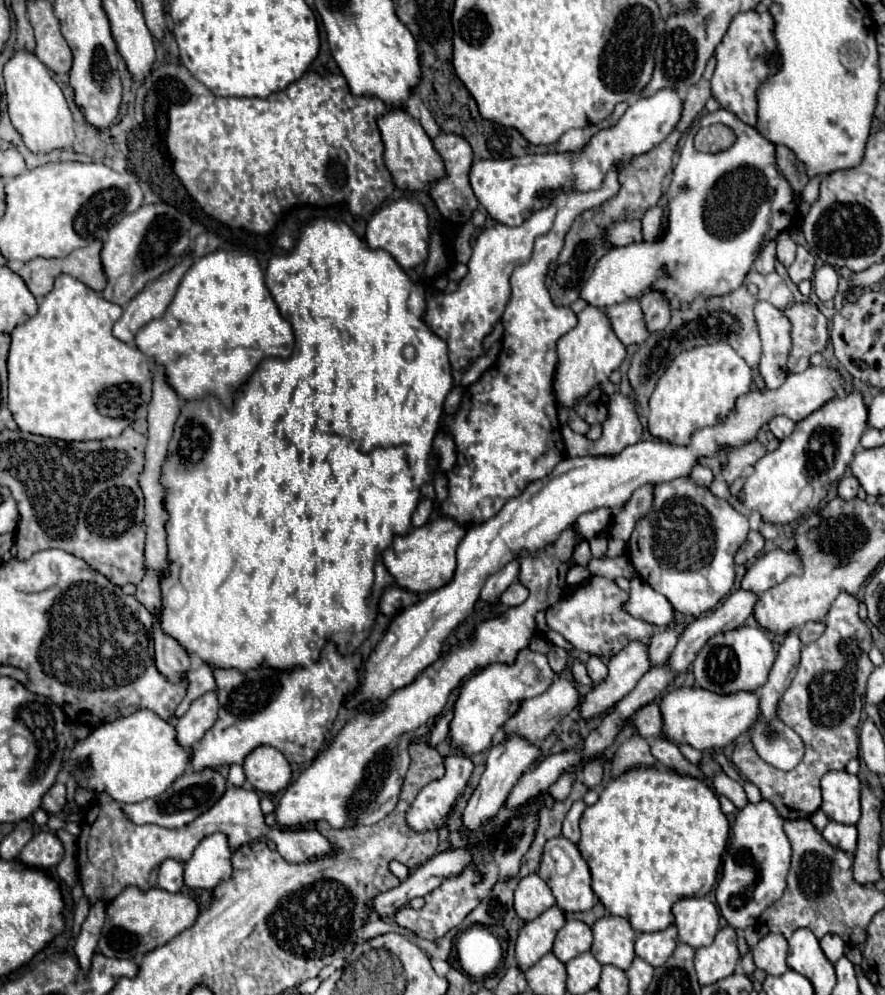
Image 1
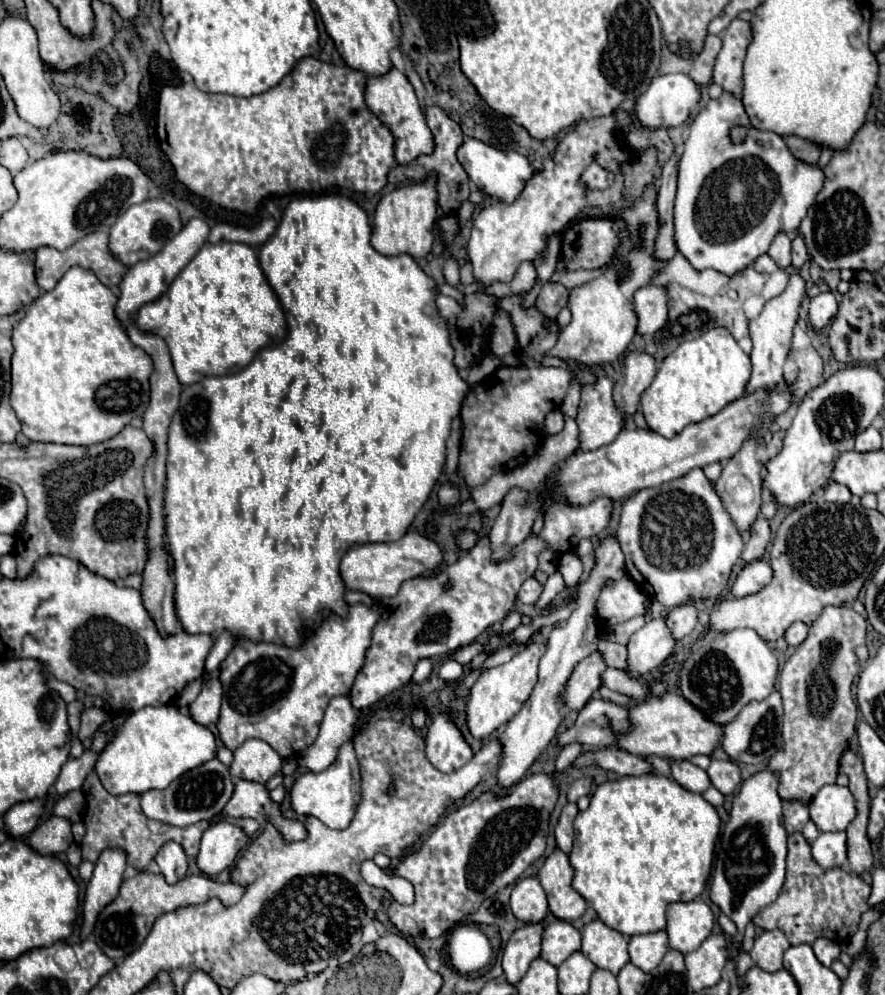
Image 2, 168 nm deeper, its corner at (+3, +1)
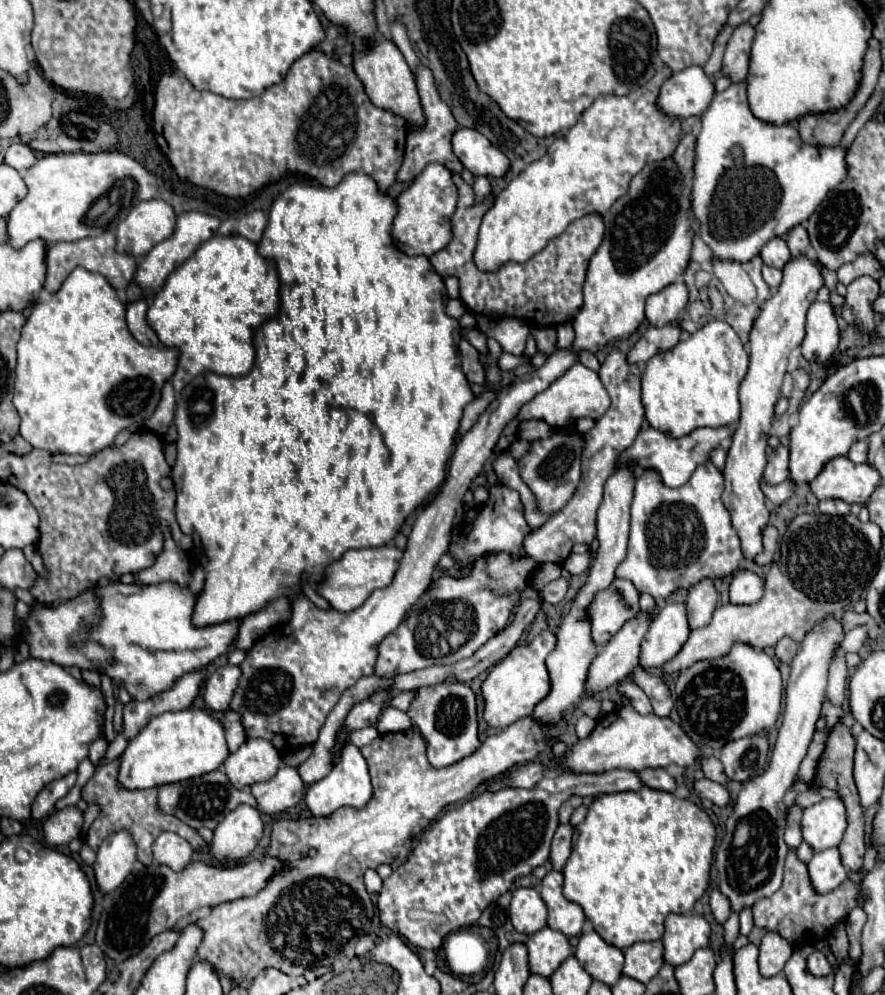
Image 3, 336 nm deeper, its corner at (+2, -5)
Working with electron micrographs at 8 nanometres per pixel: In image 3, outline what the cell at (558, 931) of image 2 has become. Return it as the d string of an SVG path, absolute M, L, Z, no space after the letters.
M548 926L528 936L526 948L528 948L530 972L546 978L552 976L552 972L560 966L560 962L564 962L564 958L568 958L568 954L572 954L568 938L564 938L564 934Z

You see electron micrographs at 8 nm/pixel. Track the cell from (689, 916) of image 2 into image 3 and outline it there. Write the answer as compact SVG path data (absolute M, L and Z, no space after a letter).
M668 914L664 920L664 960L680 966L692 958L698 948L708 946L710 924L698 914Z

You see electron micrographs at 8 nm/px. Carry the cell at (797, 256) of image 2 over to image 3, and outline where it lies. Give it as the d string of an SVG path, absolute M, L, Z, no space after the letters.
M802 224L794 226L788 234L786 234L786 242L788 242L788 248L792 252L792 256L800 256L800 254L808 254L808 248L810 248L810 242L808 242L808 232Z

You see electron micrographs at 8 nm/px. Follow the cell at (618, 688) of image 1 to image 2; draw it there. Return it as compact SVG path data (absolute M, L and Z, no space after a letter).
M653 618L629 638L627 650L625 672L631 678L643 678L651 674L675 650L675 640L671 640L665 620Z

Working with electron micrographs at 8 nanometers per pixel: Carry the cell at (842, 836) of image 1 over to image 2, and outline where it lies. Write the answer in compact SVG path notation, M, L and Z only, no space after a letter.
M821 832L811 848L813 848L813 858L823 868L845 866L845 862L847 862L845 832Z

